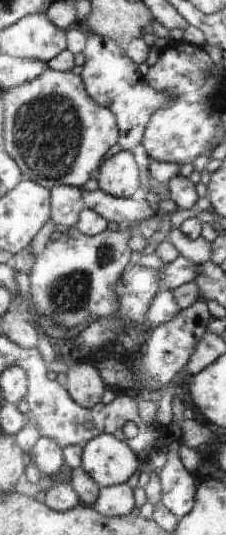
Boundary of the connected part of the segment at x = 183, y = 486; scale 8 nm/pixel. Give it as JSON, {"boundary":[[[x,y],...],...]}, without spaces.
{"boundary":[[[179,442],[167,445],[168,460],[160,470],[159,478],[162,504],[181,519],[194,510],[195,502],[194,482],[178,458],[178,446]]]}

